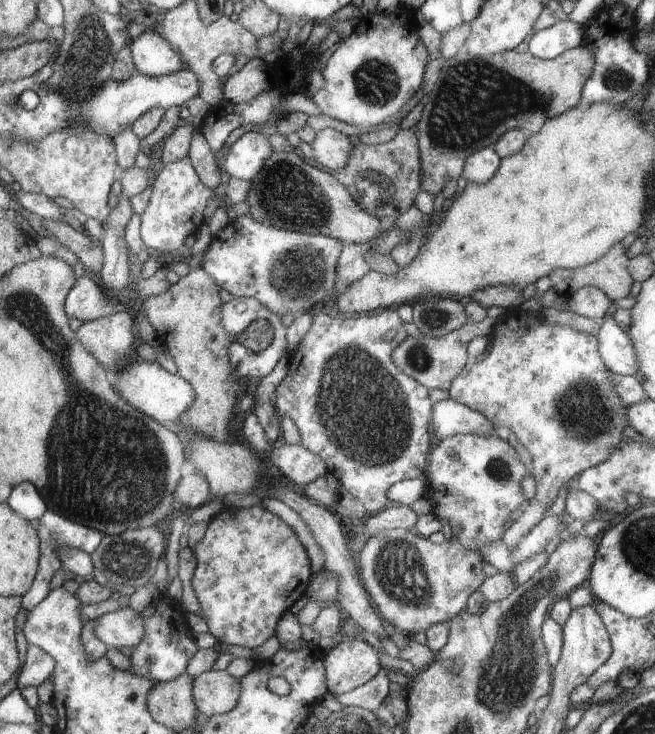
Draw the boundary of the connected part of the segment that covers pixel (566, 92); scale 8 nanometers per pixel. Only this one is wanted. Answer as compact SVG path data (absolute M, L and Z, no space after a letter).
M586 44L553 59L539 59L514 49L487 57L462 49L445 59L438 72L438 82L428 94L417 123L421 166L424 168L421 190L435 198L450 181L456 182L460 178L466 157L492 147L507 130L537 133L549 118L580 106L581 94L593 73L594 63L594 55Z

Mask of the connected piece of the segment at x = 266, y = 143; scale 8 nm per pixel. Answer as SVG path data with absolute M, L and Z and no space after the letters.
M249 131L230 146L224 168L231 177L251 181L273 154L269 135Z

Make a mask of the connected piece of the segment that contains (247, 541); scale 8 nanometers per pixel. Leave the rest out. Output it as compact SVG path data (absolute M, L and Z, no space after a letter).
M262 507L226 508L207 525L204 538L193 548L197 565L191 583L209 632L220 642L256 648L276 635L282 614L306 594L312 578L310 560L290 525Z

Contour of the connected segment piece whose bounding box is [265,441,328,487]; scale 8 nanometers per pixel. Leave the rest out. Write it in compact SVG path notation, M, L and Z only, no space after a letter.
M280 441L276 448L265 456L282 476L286 476L290 482L298 484L299 487L316 481L318 477L328 472L324 459L301 444L291 445Z

